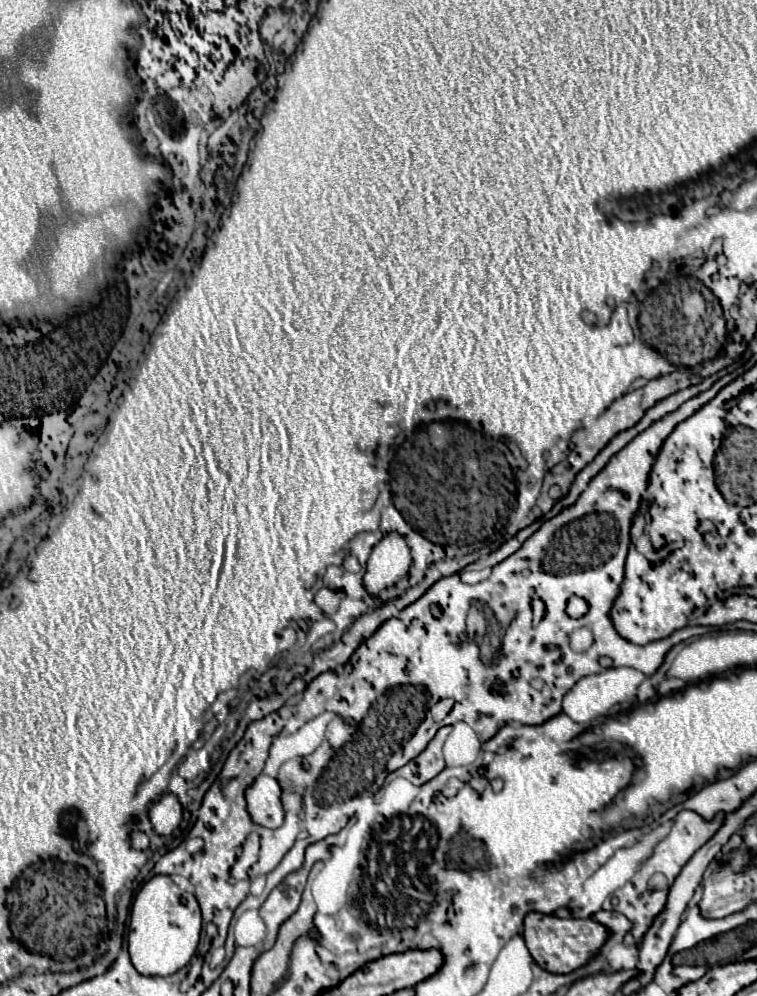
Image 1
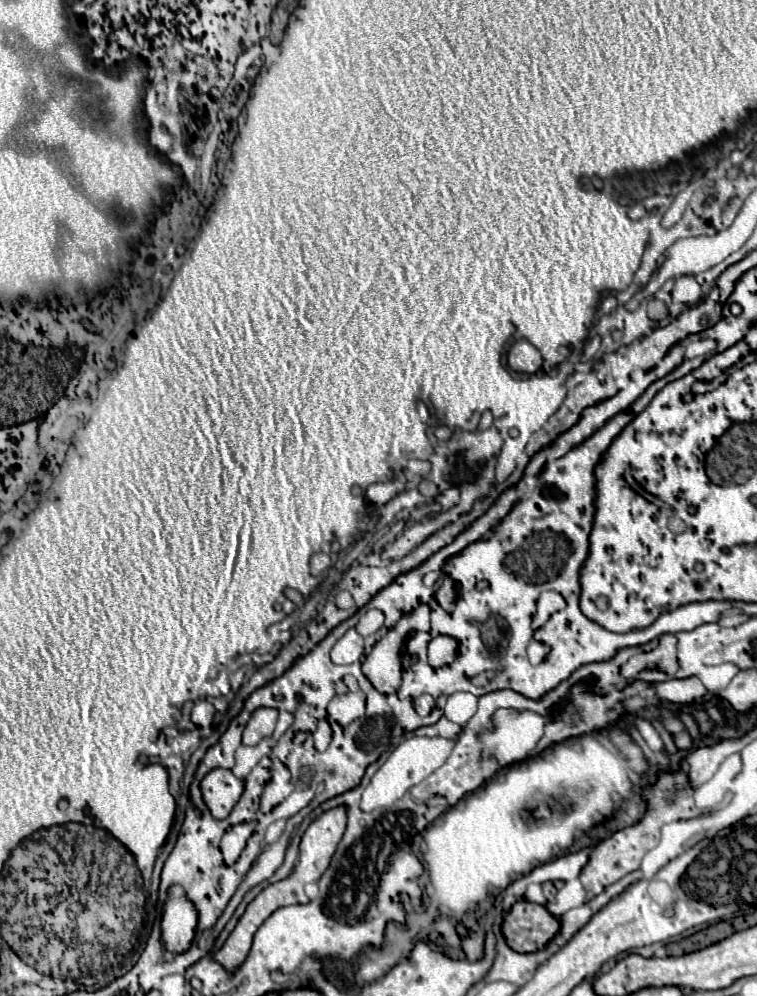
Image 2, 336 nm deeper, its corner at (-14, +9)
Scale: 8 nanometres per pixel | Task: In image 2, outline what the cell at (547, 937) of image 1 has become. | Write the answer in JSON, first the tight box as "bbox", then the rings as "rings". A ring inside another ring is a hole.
{"bbox":[501,899,559,953],"rings":[[[519,899],[507,913],[501,931],[507,945],[517,953],[545,947],[559,931],[559,921],[543,905]]]}

